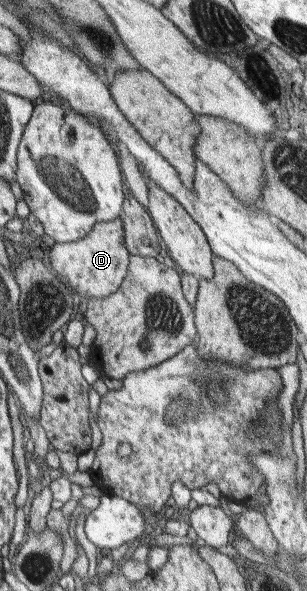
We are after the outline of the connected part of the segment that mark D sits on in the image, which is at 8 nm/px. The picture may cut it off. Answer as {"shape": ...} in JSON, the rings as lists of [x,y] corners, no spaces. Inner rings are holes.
{"shape":[[[120,217],[112,221],[99,221],[93,230],[78,241],[50,243],[49,260],[56,275],[64,277],[69,287],[80,297],[108,298],[116,293],[127,276],[130,253],[124,239]]]}

